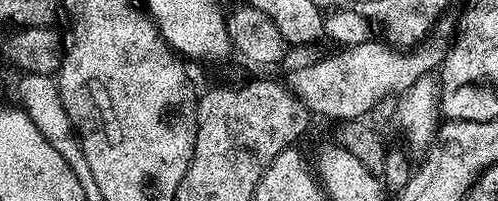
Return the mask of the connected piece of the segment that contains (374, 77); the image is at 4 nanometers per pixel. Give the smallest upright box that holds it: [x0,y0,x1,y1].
[284,34,448,122]

